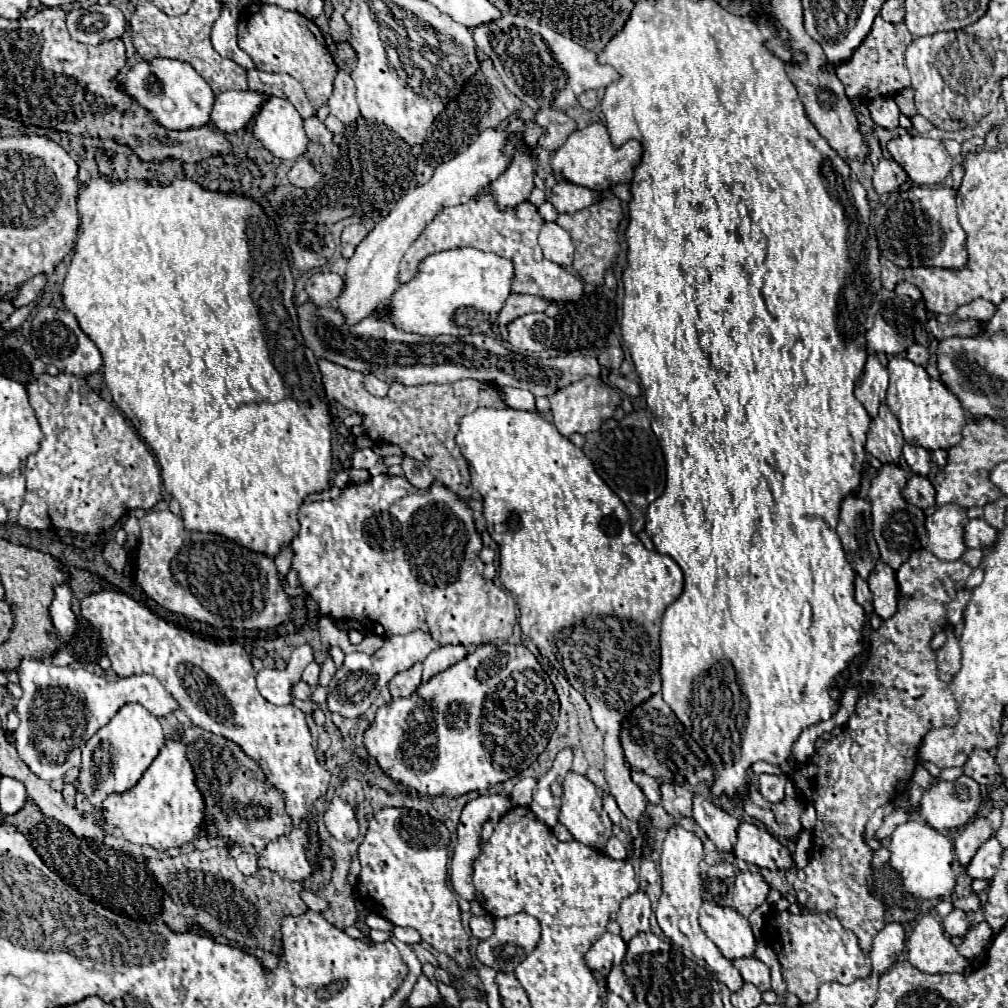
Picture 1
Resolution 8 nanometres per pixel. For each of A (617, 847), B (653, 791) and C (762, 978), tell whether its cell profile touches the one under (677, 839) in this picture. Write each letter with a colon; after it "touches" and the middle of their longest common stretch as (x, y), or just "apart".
A: apart
B: apart
C: touches (739, 971)

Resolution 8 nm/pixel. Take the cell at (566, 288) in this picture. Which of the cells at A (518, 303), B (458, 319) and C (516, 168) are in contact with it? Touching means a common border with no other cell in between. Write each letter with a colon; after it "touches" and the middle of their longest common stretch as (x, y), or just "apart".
A: touches (532, 295)
B: touches (471, 247)
C: touches (502, 209)

